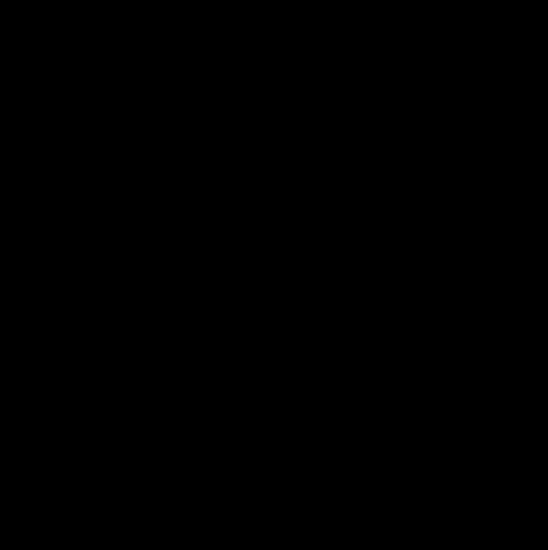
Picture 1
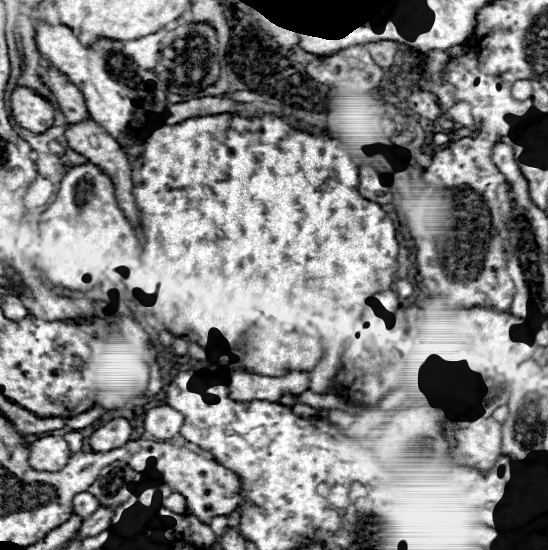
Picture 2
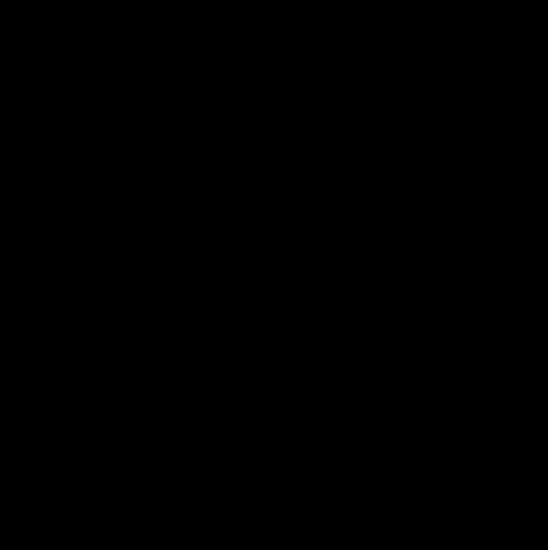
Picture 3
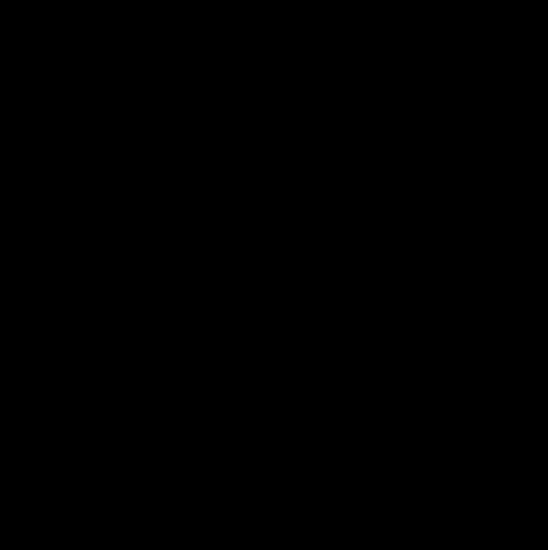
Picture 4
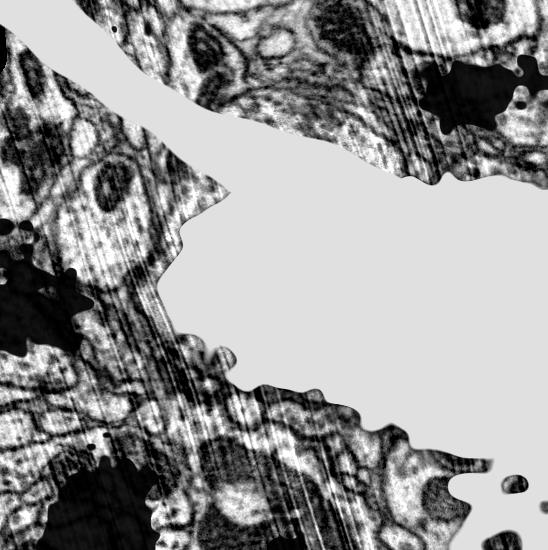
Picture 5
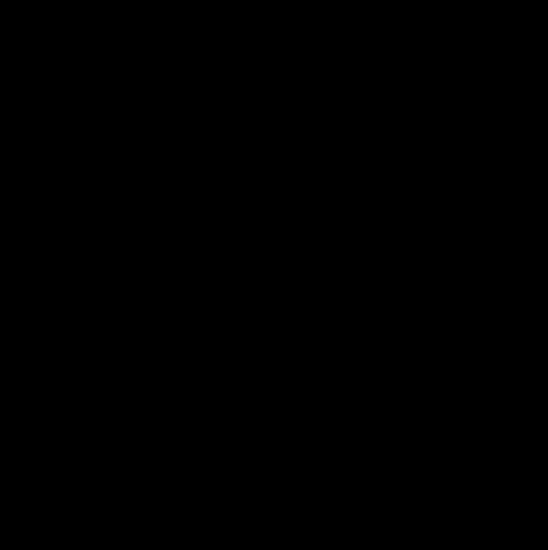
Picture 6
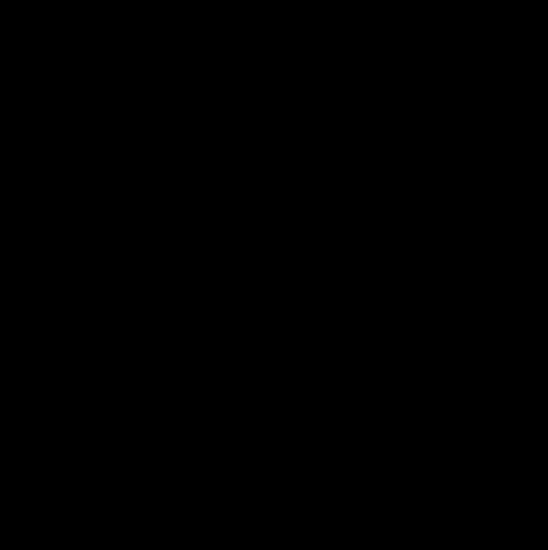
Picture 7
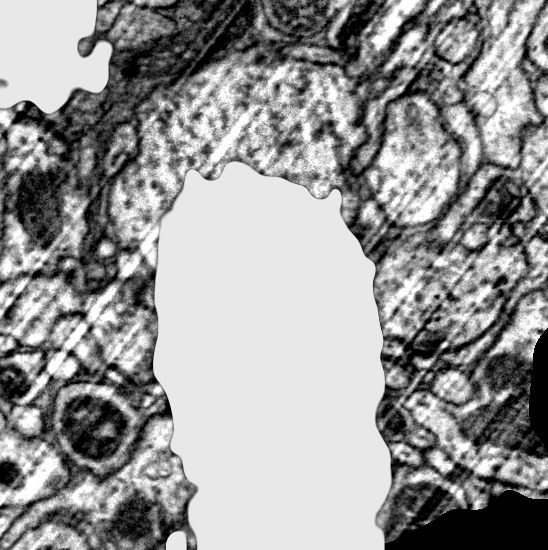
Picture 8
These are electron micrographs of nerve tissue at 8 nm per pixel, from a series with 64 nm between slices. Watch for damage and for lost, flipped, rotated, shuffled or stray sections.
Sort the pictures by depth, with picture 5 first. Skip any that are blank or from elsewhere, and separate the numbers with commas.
5, 2, 8

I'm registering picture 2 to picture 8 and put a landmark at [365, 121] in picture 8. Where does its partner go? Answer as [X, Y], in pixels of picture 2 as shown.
[134, 183]

